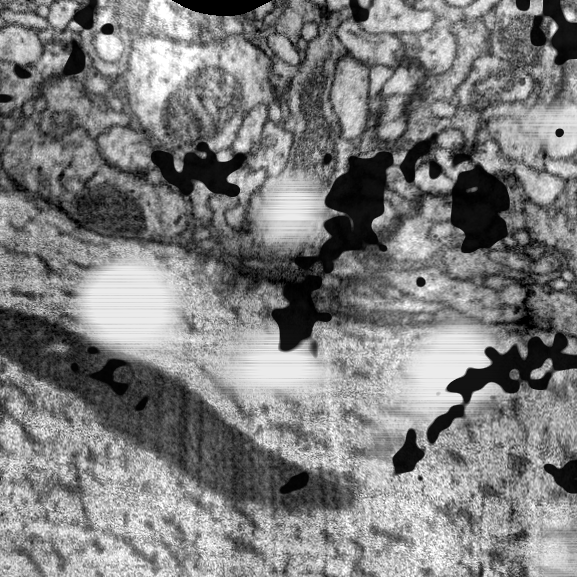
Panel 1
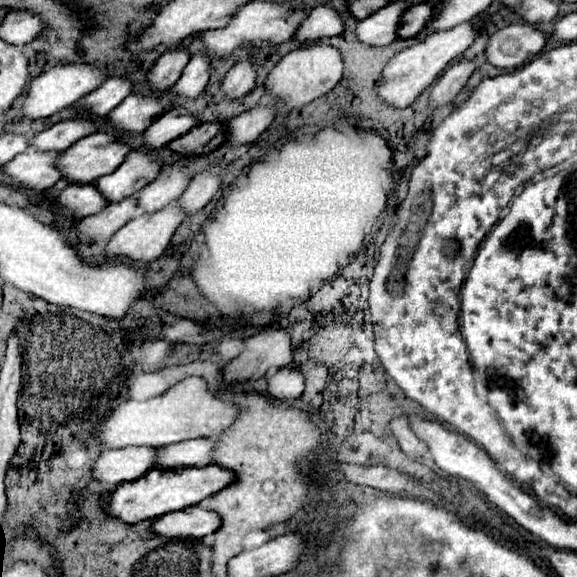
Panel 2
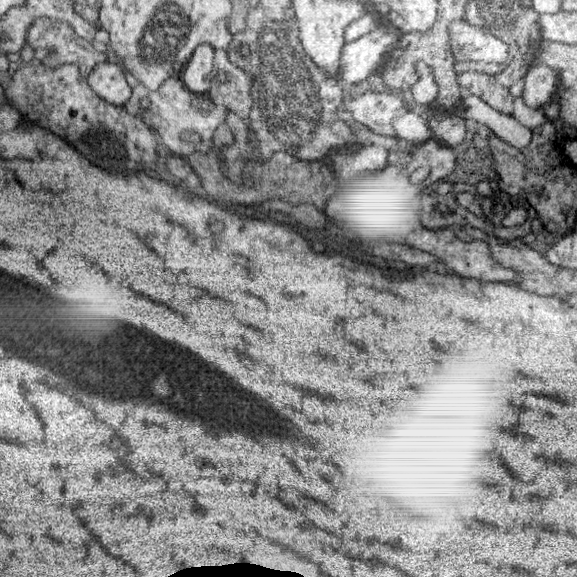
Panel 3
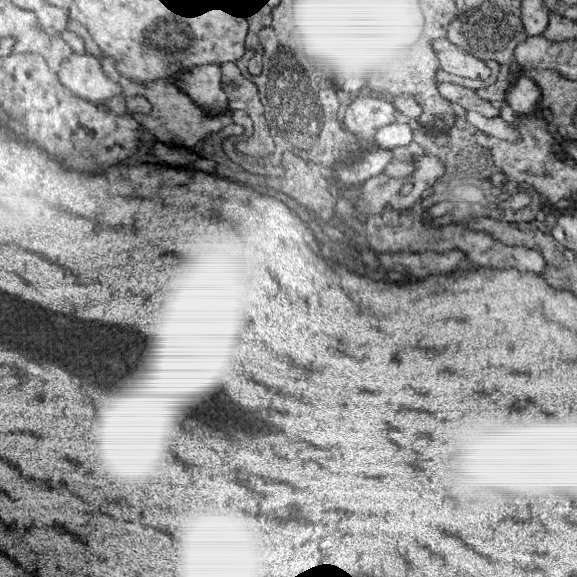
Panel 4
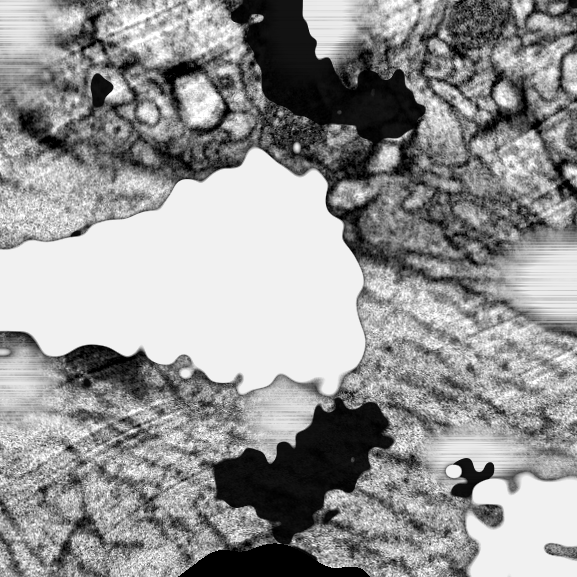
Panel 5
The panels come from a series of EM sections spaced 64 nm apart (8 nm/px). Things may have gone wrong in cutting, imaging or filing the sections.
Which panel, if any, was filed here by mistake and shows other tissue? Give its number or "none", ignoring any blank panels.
2

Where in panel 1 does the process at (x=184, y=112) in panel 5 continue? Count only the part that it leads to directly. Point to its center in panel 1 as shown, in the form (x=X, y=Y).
(x=253, y=124)

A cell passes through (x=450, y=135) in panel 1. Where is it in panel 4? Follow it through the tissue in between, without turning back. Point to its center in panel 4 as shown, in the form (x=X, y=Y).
(x=407, y=104)

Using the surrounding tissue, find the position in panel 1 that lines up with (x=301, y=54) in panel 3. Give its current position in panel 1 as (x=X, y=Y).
(x=330, y=110)

